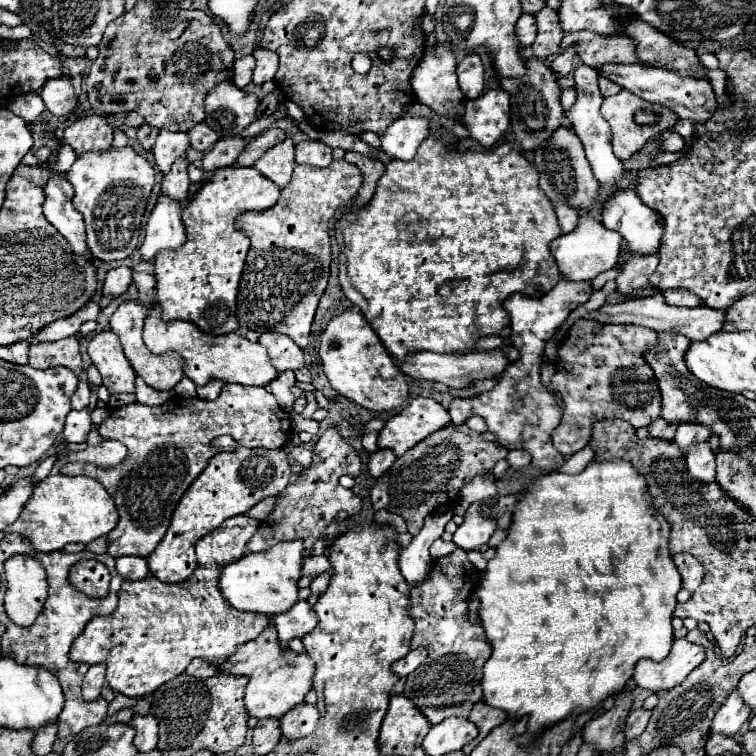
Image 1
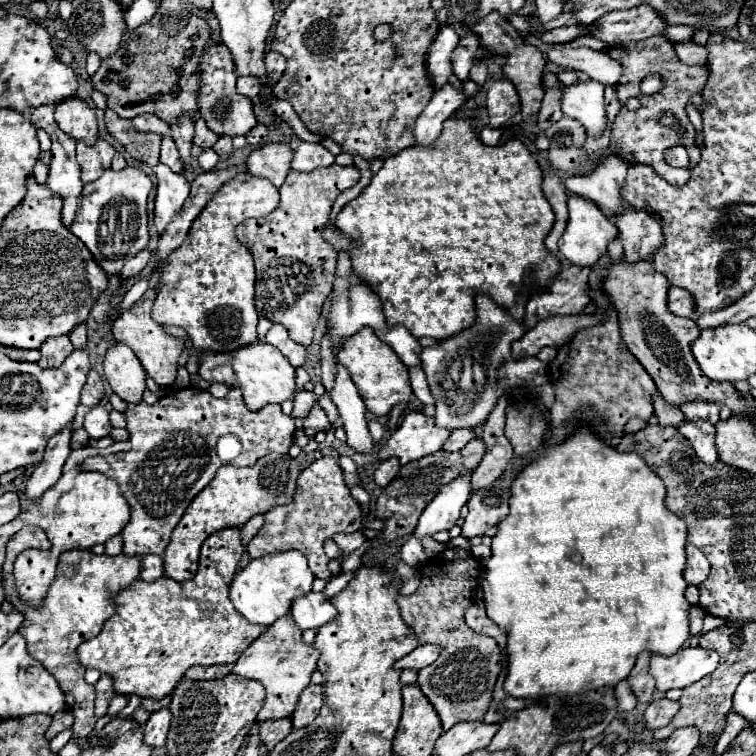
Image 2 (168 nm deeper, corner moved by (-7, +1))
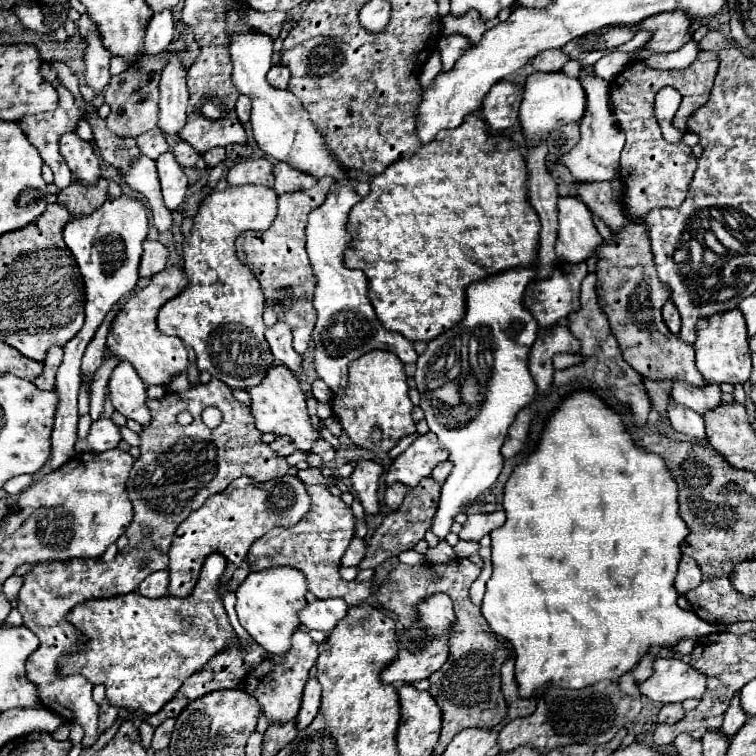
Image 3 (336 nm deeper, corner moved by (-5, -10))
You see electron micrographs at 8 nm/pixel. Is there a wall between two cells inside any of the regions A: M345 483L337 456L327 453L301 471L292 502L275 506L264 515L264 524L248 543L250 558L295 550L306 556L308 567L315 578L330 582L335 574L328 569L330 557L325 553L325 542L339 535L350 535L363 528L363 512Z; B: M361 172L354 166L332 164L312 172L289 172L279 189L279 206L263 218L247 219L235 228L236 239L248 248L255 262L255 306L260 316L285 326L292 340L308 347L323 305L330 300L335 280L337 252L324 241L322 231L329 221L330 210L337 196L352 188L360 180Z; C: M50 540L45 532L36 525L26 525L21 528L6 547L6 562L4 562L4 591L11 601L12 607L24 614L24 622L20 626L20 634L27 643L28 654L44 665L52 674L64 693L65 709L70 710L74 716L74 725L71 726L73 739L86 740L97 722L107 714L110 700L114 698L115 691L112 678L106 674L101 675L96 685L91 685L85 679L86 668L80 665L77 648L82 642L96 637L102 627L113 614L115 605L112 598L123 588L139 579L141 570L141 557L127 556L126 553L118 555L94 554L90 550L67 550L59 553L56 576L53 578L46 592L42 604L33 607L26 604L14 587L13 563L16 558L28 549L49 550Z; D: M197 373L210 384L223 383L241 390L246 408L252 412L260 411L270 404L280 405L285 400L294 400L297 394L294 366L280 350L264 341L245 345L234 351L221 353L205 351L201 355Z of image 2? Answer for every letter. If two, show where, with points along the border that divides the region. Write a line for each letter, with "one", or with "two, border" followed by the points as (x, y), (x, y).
A: one
B: one
C: two, border (95, 685), (94, 714), (97, 717)
D: one

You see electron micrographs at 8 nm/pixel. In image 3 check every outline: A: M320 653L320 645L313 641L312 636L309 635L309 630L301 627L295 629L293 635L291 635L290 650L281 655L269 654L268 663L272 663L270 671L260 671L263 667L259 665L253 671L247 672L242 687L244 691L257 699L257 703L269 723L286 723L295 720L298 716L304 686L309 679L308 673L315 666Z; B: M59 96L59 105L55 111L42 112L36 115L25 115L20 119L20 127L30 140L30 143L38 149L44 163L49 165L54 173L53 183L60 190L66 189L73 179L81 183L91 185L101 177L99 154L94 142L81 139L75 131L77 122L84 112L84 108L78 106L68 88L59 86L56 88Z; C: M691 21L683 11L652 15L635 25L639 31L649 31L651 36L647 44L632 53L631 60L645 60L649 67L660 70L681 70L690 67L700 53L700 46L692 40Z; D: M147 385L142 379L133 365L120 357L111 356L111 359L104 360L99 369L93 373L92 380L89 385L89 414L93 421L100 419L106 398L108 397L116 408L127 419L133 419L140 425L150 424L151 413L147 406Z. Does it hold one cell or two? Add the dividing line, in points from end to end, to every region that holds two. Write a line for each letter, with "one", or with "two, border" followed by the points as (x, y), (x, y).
A: one
B: two, border (74, 130), (67, 130), (58, 139), (59, 152), (73, 178)
C: two, border (691, 40), (688, 40), (677, 49), (667, 52), (644, 50), (634, 53)
D: two, border (122, 359), (109, 374), (106, 385), (107, 396)

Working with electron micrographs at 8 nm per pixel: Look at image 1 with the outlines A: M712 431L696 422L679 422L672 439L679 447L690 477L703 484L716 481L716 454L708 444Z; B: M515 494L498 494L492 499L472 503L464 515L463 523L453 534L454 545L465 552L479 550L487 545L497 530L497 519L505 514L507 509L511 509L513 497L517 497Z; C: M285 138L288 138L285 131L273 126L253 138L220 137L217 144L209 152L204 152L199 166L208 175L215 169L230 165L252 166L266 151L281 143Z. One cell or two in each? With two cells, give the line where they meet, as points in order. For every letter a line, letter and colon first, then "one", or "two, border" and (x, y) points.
A: two, border (707, 444), (692, 445), (684, 457)
B: one
C: two, border (248, 138), (244, 149), (238, 155), (234, 164)

